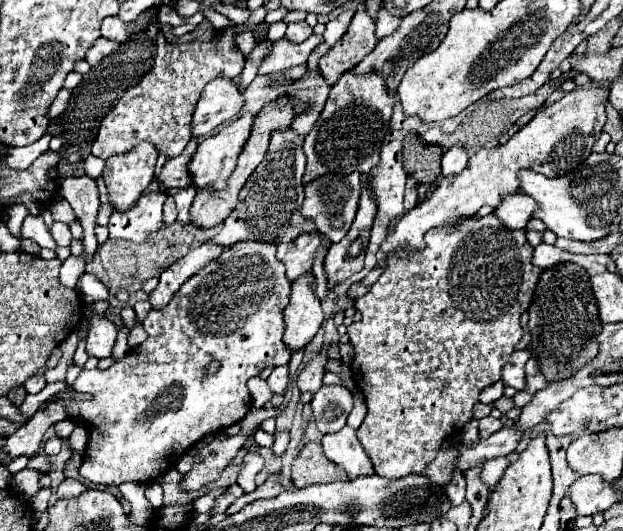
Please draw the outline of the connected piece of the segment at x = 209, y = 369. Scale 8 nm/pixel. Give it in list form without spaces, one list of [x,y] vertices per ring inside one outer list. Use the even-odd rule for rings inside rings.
[[[238,242],[230,250],[226,250],[226,254],[222,254],[222,258],[218,258],[218,262],[210,262],[208,266],[204,266],[200,270],[200,274],[194,276],[194,278],[190,278],[190,282],[186,282],[186,286],[182,286],[182,288],[196,288],[196,290],[190,290],[186,294],[186,298],[178,298],[178,294],[176,294],[168,302],[166,308],[162,308],[162,310],[150,310],[148,312],[148,316],[142,322],[144,330],[148,332],[148,340],[144,344],[140,344],[138,348],[130,350],[124,360],[114,362],[108,370],[98,370],[98,368],[96,370],[86,370],[84,368],[80,372],[80,376],[76,378],[76,390],[90,392],[92,394],[92,400],[83,400],[90,402],[55,399],[56,402],[64,404],[74,422],[80,424],[80,420],[82,420],[84,426],[88,424],[90,442],[86,446],[86,454],[84,454],[84,462],[82,462],[82,468],[80,468],[80,474],[82,474],[82,478],[90,480],[92,484],[114,484],[114,486],[120,486],[122,482],[144,482],[144,484],[152,484],[158,476],[162,476],[166,470],[170,470],[172,466],[176,466],[176,462],[186,454],[186,450],[192,444],[196,444],[202,436],[216,434],[216,432],[220,432],[220,430],[236,424],[238,420],[242,420],[248,414],[250,402],[252,402],[250,392],[246,388],[248,378],[260,374],[268,366],[288,364],[290,362],[290,350],[282,342],[282,334],[284,334],[282,312],[284,312],[284,306],[288,306],[288,300],[290,300],[290,282],[284,276],[282,262],[276,258],[276,246],[274,244],[266,244],[266,242]]]

